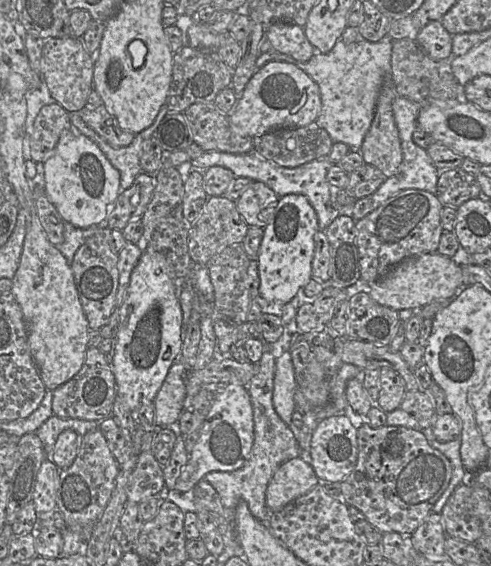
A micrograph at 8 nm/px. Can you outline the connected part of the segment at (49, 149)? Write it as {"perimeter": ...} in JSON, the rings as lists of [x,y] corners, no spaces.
{"perimeter":[[[53,101],[44,105],[35,118],[29,139],[31,159],[44,164],[53,155],[63,132],[71,128],[69,112],[60,104]]]}

